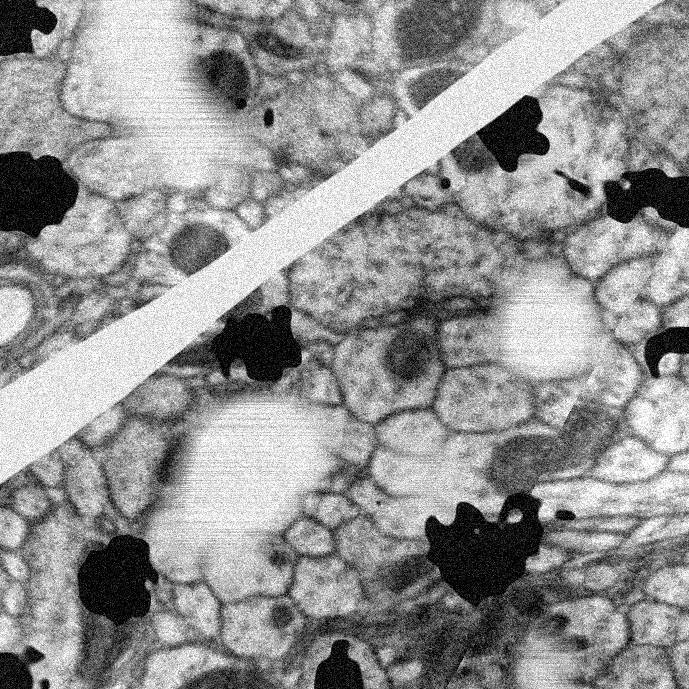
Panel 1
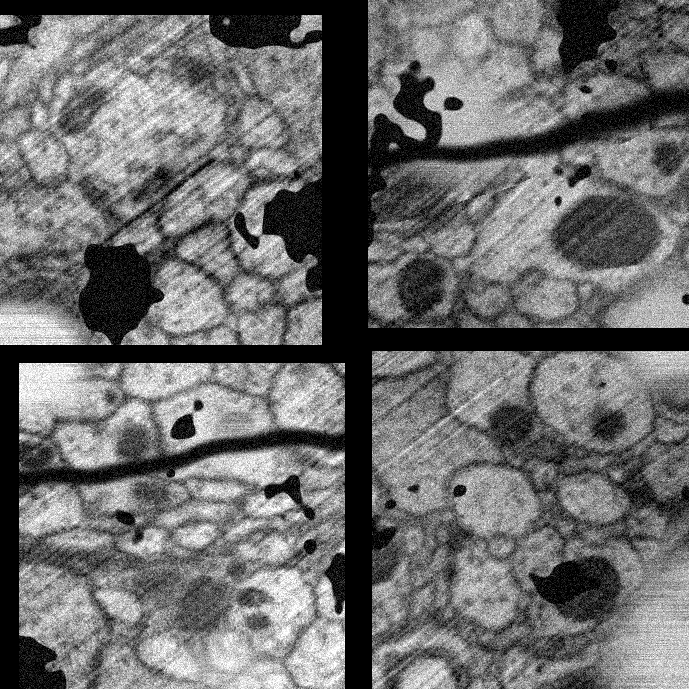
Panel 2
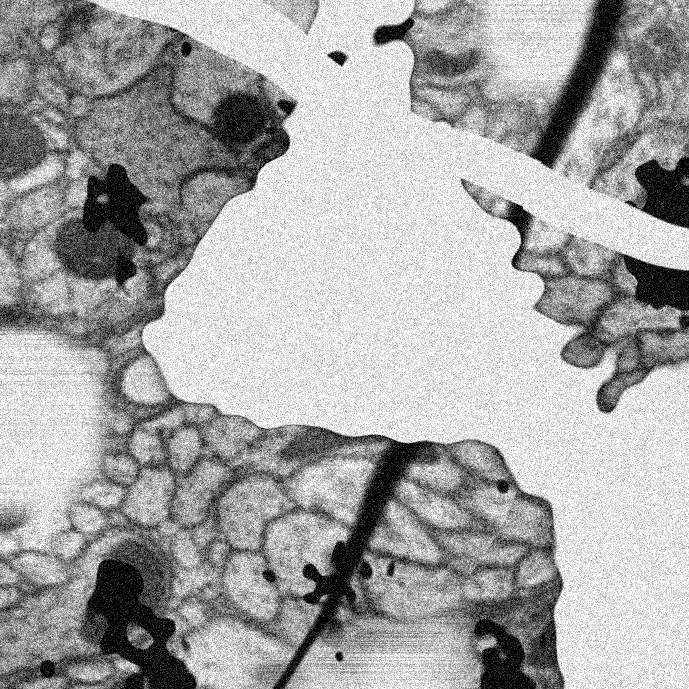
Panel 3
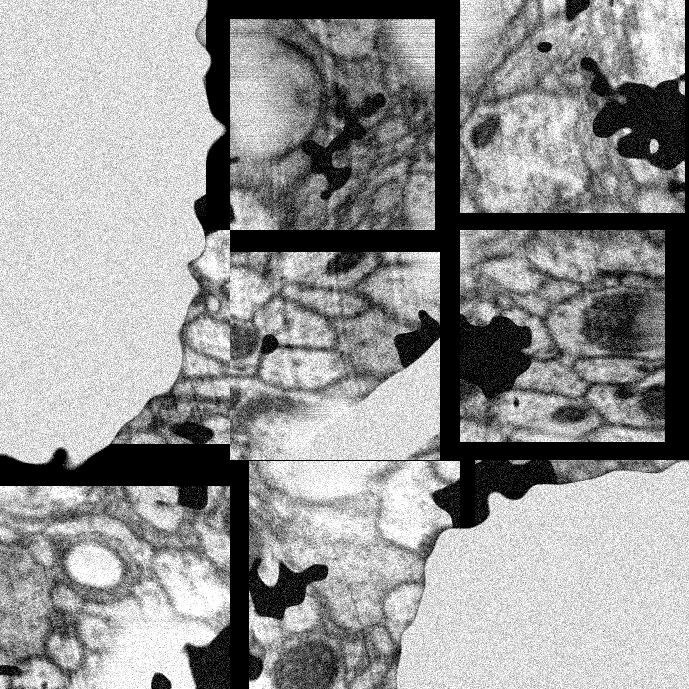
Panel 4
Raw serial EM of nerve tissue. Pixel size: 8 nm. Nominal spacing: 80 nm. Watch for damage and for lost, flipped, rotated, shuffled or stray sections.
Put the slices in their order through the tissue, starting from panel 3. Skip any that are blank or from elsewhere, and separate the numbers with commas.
3, 4, 2, 1

